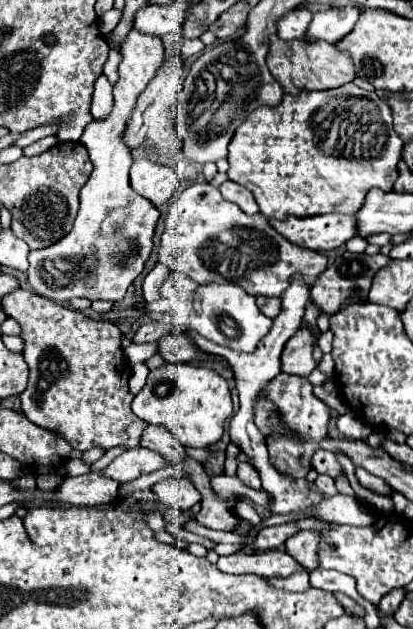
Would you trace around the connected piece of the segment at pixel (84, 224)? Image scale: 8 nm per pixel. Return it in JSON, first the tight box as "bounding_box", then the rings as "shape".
{"bounding_box":[28,29,164,301],"shape":[[[130,29],[122,41],[122,63],[118,67],[120,81],[114,87],[114,109],[104,121],[92,121],[80,141],[90,153],[94,171],[80,191],[80,209],[72,231],[58,243],[30,251],[28,283],[34,293],[52,299],[68,301],[74,297],[118,301],[126,289],[142,273],[144,263],[152,253],[152,237],[158,223],[158,209],[148,205],[130,189],[128,173],[132,165],[130,149],[122,141],[126,121],[136,105],[136,97],[144,91],[148,81],[156,75],[164,61],[164,45],[160,37]]]}

